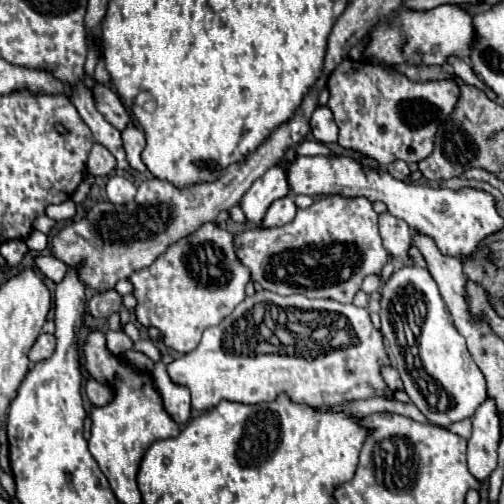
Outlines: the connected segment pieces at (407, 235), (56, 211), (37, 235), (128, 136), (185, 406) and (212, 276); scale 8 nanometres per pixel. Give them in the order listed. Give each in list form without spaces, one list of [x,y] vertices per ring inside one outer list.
[[[382,212],[378,216],[378,224],[380,224],[380,236],[384,240],[384,246],[394,256],[394,260],[398,260],[398,262],[408,260],[406,252],[412,244],[412,232],[410,232],[408,224],[404,220],[390,216],[388,212]]]
[[[66,200],[66,202],[62,202],[62,204],[52,204],[52,208],[50,208],[50,204],[48,204],[46,216],[50,216],[50,214],[52,214],[52,220],[57,222],[70,220],[70,218],[76,214],[76,206],[74,206],[72,200]]]
[[[32,230],[30,236],[26,238],[26,244],[28,244],[30,250],[42,252],[42,250],[46,250],[46,246],[48,246],[48,238],[46,238],[46,234],[42,234],[42,232],[38,232],[38,230]]]
[[[130,126],[122,132],[122,140],[124,140],[124,148],[128,154],[128,162],[136,172],[144,172],[147,170],[146,164],[142,164],[142,150],[146,148],[146,136],[142,130],[138,130],[136,126]]]
[[[164,362],[154,364],[152,376],[154,376],[154,384],[162,396],[166,412],[172,416],[172,420],[176,424],[180,424],[180,426],[186,424],[190,420],[190,412],[192,412],[188,388],[182,388],[182,384],[174,384],[174,380],[170,380],[170,376],[166,376]]]
[[[208,222],[202,228],[198,228],[194,234],[172,244],[168,252],[164,252],[152,266],[134,272],[130,276],[130,282],[134,284],[134,296],[138,298],[136,318],[146,328],[156,326],[162,332],[162,342],[172,350],[180,354],[192,352],[198,346],[202,332],[210,326],[218,326],[226,316],[230,316],[236,304],[240,304],[246,298],[244,288],[248,280],[250,280],[250,270],[238,262],[232,248],[232,234]]]

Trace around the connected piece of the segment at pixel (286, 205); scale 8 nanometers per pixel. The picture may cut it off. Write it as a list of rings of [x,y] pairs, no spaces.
[[[284,196],[276,202],[272,202],[272,206],[268,208],[264,220],[260,226],[264,228],[272,228],[272,226],[282,226],[282,224],[288,224],[290,220],[294,220],[296,216],[296,204],[292,200],[292,196]]]

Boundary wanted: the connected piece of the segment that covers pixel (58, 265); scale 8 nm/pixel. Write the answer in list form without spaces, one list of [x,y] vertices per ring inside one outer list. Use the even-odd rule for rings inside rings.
[[[36,256],[34,258],[34,264],[38,266],[38,270],[44,274],[44,276],[48,276],[52,282],[62,282],[64,280],[64,276],[66,276],[66,272],[68,272],[68,268],[66,268],[66,264],[64,262],[60,262],[58,258],[54,258],[54,256]]]

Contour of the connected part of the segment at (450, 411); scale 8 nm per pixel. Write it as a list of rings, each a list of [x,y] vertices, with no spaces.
[[[400,266],[382,284],[380,322],[406,394],[432,424],[450,426],[470,418],[488,398],[486,380],[474,360],[470,360],[466,340],[462,340],[462,334],[454,328],[438,286],[426,268]]]

